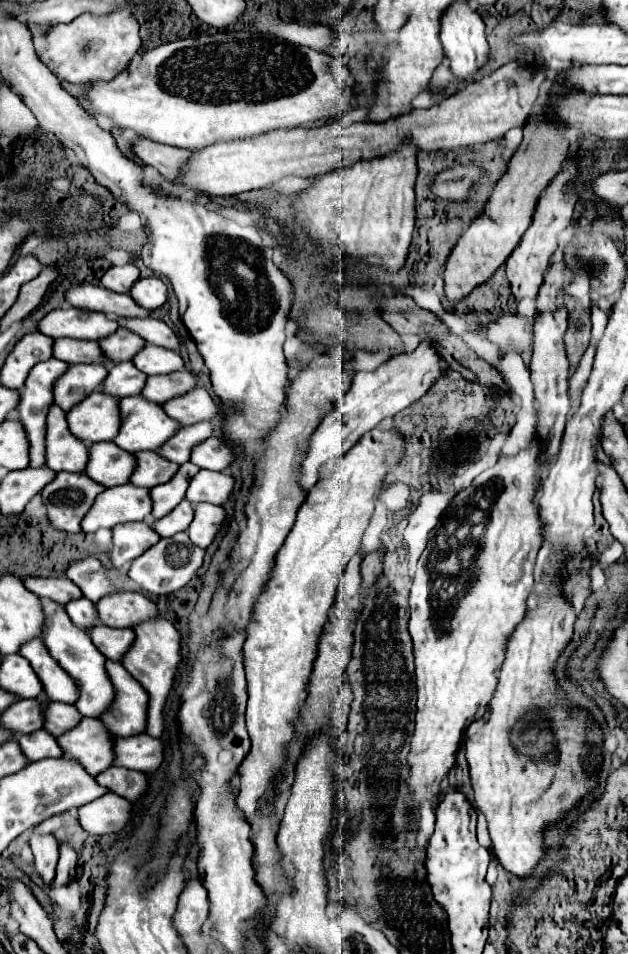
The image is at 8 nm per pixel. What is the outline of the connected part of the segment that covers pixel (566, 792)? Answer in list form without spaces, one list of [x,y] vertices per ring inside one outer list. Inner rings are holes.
[[[484,716],[468,726],[464,746],[476,806],[488,820],[492,846],[500,864],[518,878],[534,876],[544,856],[542,830],[560,820],[564,810],[576,808],[576,802],[596,788],[598,782],[588,786],[572,766],[552,766],[552,770],[548,770],[548,762],[528,760],[516,754],[510,746],[508,730],[496,730],[496,734],[492,734],[492,722],[486,722]]]

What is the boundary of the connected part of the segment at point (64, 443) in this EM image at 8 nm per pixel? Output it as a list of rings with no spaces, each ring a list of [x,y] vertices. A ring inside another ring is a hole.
[[[52,406],[46,432],[46,466],[56,472],[84,472],[88,464],[88,446],[70,434],[66,412]]]

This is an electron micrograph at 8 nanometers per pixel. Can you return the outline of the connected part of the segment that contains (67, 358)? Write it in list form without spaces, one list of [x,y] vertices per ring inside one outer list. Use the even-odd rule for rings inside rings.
[[[60,338],[54,342],[54,356],[68,364],[104,364],[112,362],[104,356],[98,342],[76,342],[72,338]]]

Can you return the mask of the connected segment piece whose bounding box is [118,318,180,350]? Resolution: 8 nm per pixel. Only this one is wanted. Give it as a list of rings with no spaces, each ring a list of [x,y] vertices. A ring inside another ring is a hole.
[[[128,318],[128,320],[118,320],[124,328],[140,334],[146,342],[168,348],[168,350],[178,350],[180,348],[180,340],[174,334],[174,330],[162,322],[162,320],[154,320],[154,318]]]

